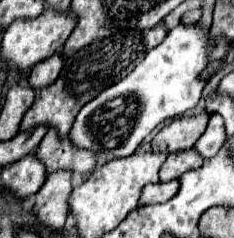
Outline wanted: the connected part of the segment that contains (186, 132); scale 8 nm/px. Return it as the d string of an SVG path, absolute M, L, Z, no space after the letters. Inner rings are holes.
M208 113L178 117L170 125L158 131L158 135L152 139L152 151L178 153L178 151L192 149L198 137L204 133L206 125L208 125Z

